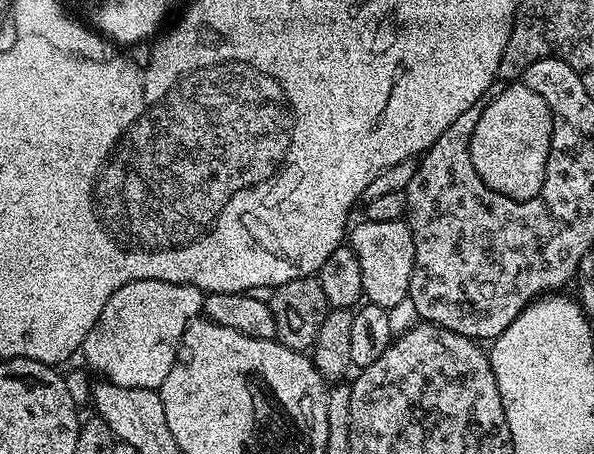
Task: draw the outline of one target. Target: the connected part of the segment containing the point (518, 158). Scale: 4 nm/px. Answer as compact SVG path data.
M520 79L503 84L498 94L479 106L474 125L467 138L467 152L472 167L480 177L491 182L491 188L513 200L530 198L530 90Z

